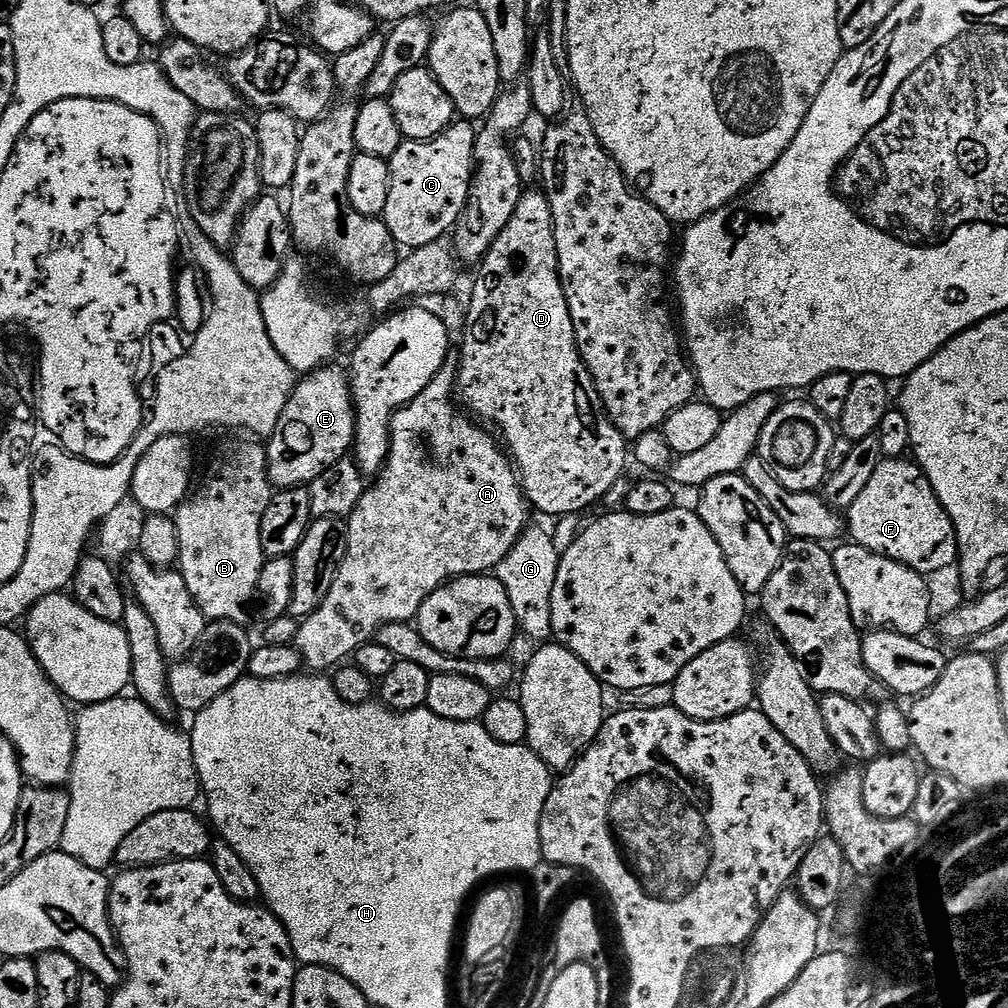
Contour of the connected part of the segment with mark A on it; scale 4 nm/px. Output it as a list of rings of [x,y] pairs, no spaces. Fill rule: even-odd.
[[[445,370],[439,372],[428,383],[426,390],[422,390],[422,394],[418,394],[418,398],[404,404],[393,414],[392,421],[388,424],[388,457],[384,467],[375,477],[375,480],[377,479],[376,485],[373,488],[371,485],[365,491],[364,497],[360,499],[356,509],[346,517],[348,545],[346,546],[344,561],[341,562],[336,577],[333,578],[333,584],[330,586],[325,600],[316,610],[300,620],[300,629],[296,635],[294,646],[300,652],[301,661],[307,667],[308,664],[312,667],[309,669],[335,669],[337,666],[343,665],[355,653],[358,646],[369,643],[382,625],[406,624],[415,621],[419,617],[420,607],[424,605],[429,594],[436,592],[453,578],[491,573],[510,554],[511,548],[518,542],[524,530],[529,527],[528,512],[530,513],[530,505],[524,499],[524,489],[520,487],[518,473],[507,451],[502,447],[501,441],[487,427],[473,422],[467,415],[459,414],[460,416],[456,416],[455,407],[457,408],[454,403],[454,376],[451,371]]]

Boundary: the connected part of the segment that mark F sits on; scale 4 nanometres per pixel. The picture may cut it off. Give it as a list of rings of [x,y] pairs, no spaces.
[[[908,458],[898,460],[881,459],[878,470],[870,477],[870,483],[858,494],[854,506],[846,510],[846,532],[861,548],[870,550],[879,556],[890,558],[899,564],[905,564],[907,568],[913,568],[915,572],[929,574],[928,572],[940,572],[957,563],[956,531],[952,525],[952,519],[946,514],[946,510],[938,502],[930,482],[924,477],[924,471],[919,464]]]

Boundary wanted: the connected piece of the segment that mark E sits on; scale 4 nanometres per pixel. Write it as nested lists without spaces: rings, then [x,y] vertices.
[[[323,366],[307,373],[290,394],[282,416],[266,444],[268,454],[268,480],[273,489],[303,488],[312,483],[322,470],[334,466],[334,462],[349,455],[356,439],[356,410],[352,406],[352,391],[345,369]]]

